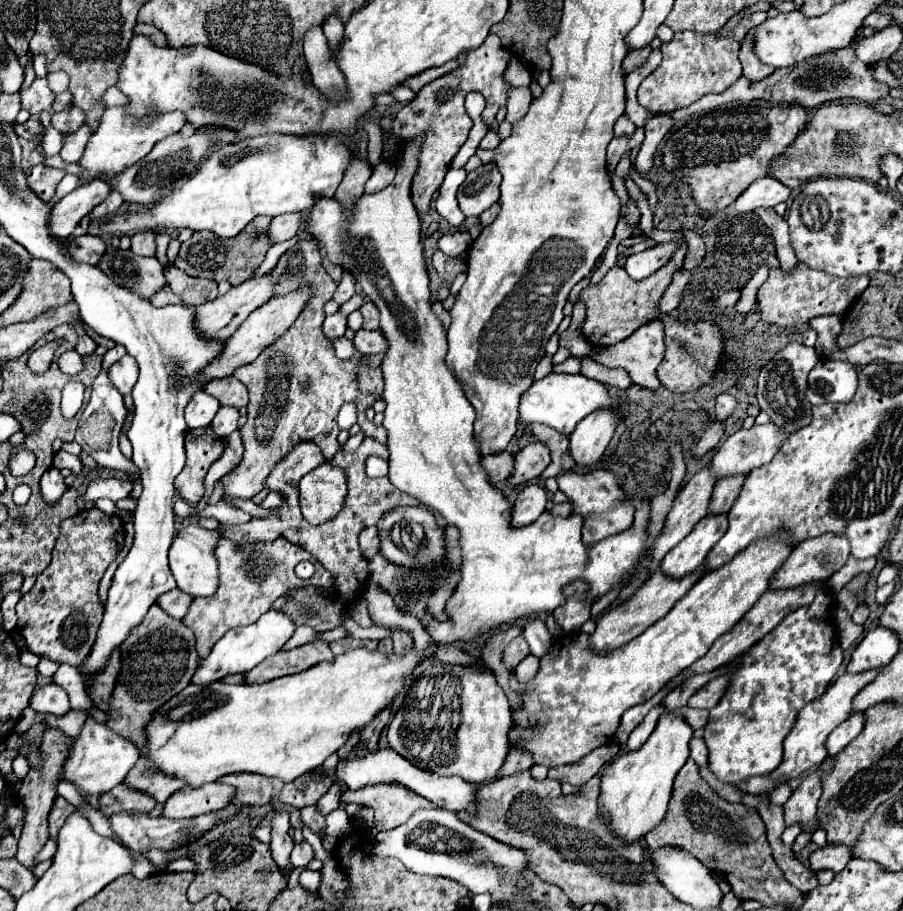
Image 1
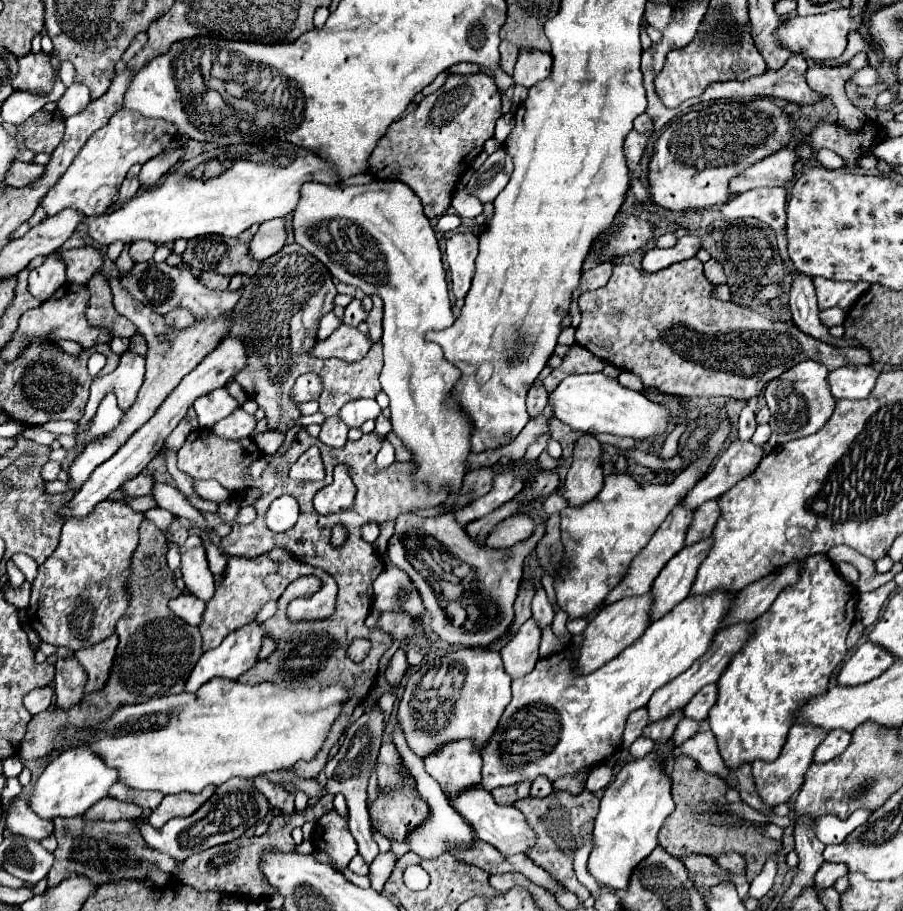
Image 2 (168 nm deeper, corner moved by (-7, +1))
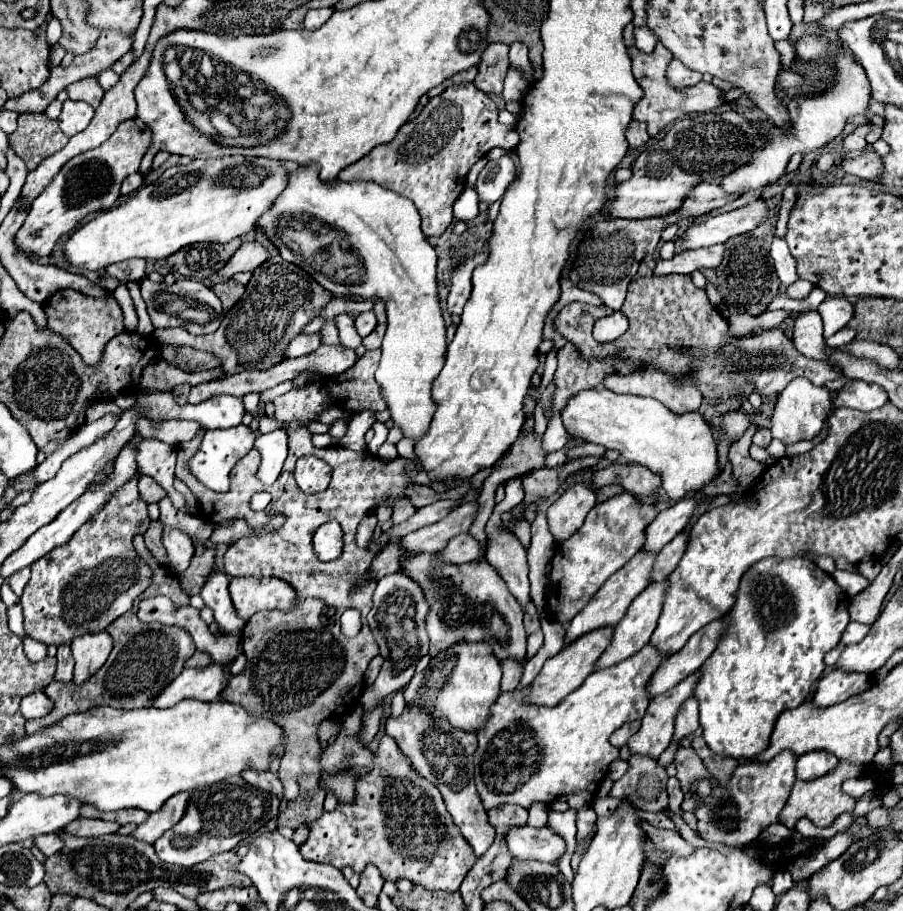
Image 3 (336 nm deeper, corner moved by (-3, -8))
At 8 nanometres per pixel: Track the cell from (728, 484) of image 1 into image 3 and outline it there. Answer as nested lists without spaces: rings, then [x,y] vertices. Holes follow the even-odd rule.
[[[682,531],[678,537],[674,537],[658,555],[658,561],[654,563],[654,581],[660,581],[660,579],[666,579],[674,567],[678,567],[682,555],[686,553],[686,547],[688,547],[688,541],[690,541],[690,533]]]

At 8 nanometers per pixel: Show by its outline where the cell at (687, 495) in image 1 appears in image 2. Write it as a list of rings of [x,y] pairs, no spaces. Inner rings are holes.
[[[678,504],[678,506],[668,514],[668,518],[660,524],[660,528],[656,530],[656,534],[654,534],[654,536],[650,538],[650,542],[646,544],[646,548],[642,548],[642,552],[638,552],[638,556],[634,558],[634,564],[630,564],[626,576],[618,582],[618,586],[610,592],[610,596],[606,596],[604,604],[612,604],[612,602],[618,602],[618,600],[628,598],[628,596],[640,596],[640,594],[650,592],[650,586],[652,586],[654,578],[658,576],[658,572],[666,566],[666,562],[668,562],[674,554],[678,554],[678,552],[684,548],[684,538],[686,538],[686,528],[688,528],[688,524],[690,524],[690,518],[692,518],[692,512],[690,512],[690,510],[686,512],[686,508]]]

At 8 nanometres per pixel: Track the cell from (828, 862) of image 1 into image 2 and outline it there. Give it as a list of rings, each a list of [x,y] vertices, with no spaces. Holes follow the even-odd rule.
[[[824,862],[816,874],[816,888],[818,890],[826,890],[826,888],[832,888],[834,882],[842,876],[848,874],[848,868],[844,868],[844,864],[830,864],[830,862]]]

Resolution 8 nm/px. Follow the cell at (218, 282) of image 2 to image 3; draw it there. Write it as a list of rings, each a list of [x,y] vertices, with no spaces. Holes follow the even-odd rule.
[[[228,279],[228,281],[222,281],[222,283],[216,283],[214,287],[212,287],[212,291],[220,297],[220,301],[222,301],[222,307],[224,307],[224,311],[228,311],[240,297],[242,297],[242,293],[244,293],[244,287],[242,285],[238,285],[236,281],[232,281],[232,279]]]

